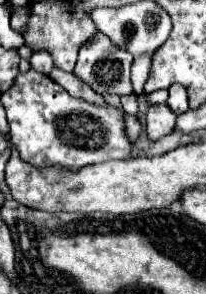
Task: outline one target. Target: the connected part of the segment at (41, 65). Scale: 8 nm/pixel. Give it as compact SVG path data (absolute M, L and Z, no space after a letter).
M39 52L39 54L33 54L31 56L31 68L33 70L37 70L37 72L41 72L41 74L49 74L51 70L53 70L53 60L51 60L51 56L49 56L49 52Z

